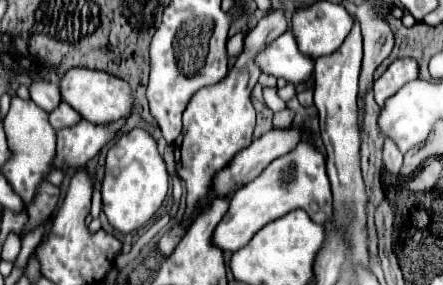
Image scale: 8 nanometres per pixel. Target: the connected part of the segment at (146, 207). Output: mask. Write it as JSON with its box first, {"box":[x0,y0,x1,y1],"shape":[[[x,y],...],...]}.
{"box":[101,128,169,234],"shape":[[[143,128],[119,136],[115,146],[107,152],[105,178],[101,182],[101,202],[109,224],[123,234],[145,226],[163,204],[169,190],[169,174],[155,140]]]}

